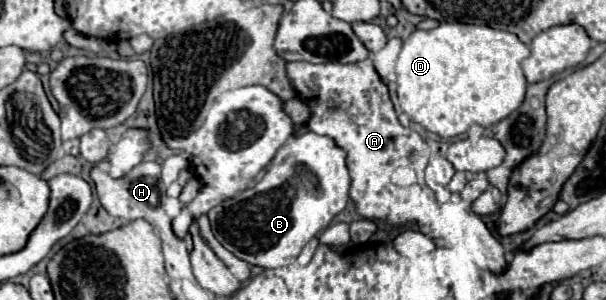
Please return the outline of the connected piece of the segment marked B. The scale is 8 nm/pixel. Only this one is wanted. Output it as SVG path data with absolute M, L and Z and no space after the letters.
M306 132L298 138L288 140L278 150L278 158L280 162L290 160L294 168L294 176L286 180L286 184L274 184L272 180L270 184L266 184L266 178L264 178L264 184L258 182L254 188L240 192L238 196L214 206L208 212L212 232L222 242L222 246L228 248L238 258L246 260L248 264L260 264L262 268L280 268L280 266L290 264L302 252L302 248L306 246L310 238L314 238L320 230L326 230L330 226L334 216L346 208L348 198L350 198L348 196L350 176L348 176L346 156L342 148L336 148L336 144L332 144L330 136Z

